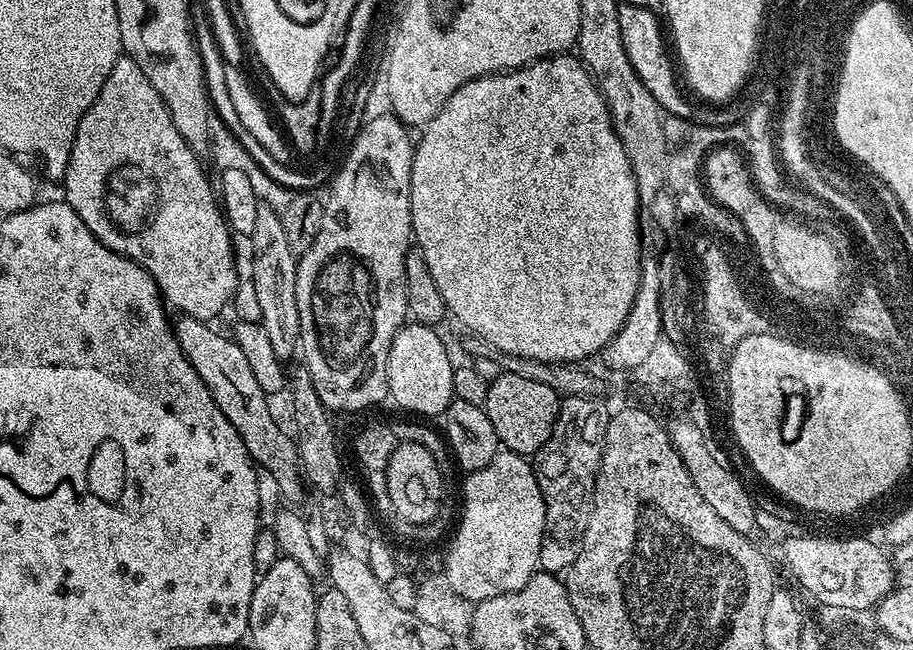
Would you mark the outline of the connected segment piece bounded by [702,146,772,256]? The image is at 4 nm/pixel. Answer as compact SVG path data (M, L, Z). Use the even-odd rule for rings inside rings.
M717 146L709 151L704 159L702 169L702 180L706 185L706 191L713 200L731 215L740 220L743 228L743 235L750 240L756 236L756 240L751 244L754 248L760 244L758 252L768 252L772 256L772 212L768 212L768 207L764 205L768 202L760 194L760 189L756 187L755 180L746 163L743 155L732 149L732 146Z

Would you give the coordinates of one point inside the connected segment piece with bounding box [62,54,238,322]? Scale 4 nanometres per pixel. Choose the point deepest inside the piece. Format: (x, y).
(132, 178)

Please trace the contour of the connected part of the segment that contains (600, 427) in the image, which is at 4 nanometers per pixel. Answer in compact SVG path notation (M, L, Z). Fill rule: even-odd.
M563 397L554 430L534 457L536 481L546 506L539 562L539 567L545 572L567 573L580 553L580 543L590 522L596 476L600 473L600 459L610 419L610 411L604 404L603 399L594 397Z

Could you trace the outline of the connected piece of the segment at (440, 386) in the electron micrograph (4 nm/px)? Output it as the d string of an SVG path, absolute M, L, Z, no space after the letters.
M415 322L405 323L394 338L388 355L388 395L391 403L408 412L439 417L440 412L454 399L452 370L454 360L448 357L448 348L435 327Z

